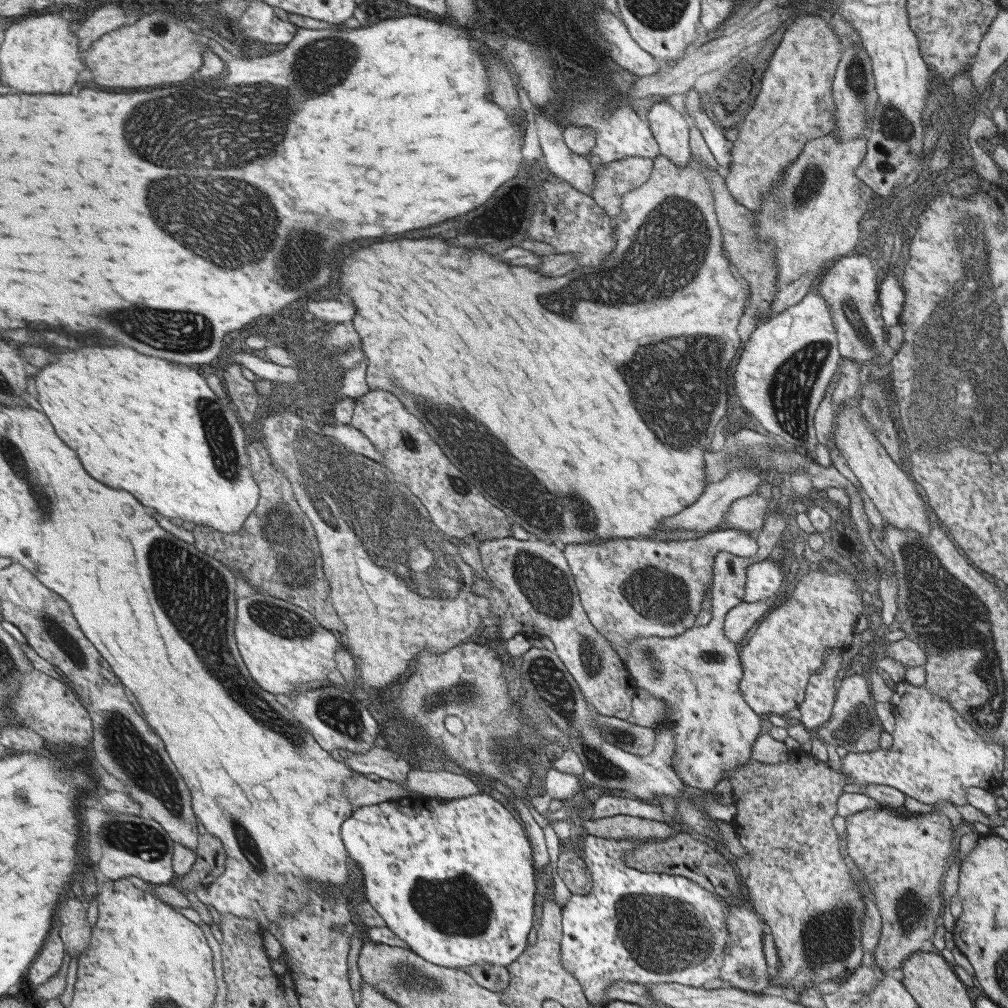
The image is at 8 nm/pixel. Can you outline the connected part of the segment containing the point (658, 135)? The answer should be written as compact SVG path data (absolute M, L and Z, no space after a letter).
M662 98L656 100L646 116L660 154L677 166L687 165L691 158L689 132L682 114L673 110L667 100Z

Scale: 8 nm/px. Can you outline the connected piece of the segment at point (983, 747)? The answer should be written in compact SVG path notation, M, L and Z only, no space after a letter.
M898 682L895 699L890 703L892 708L894 728L890 734L892 745L888 749L877 748L871 752L847 753L839 761L843 775L851 776L854 783L846 783L841 788L843 793L863 793L865 784L889 785L900 790L904 795L910 796L925 804L937 804L938 800L949 801L954 806L962 806L968 802L969 788L979 787L985 790L993 790L999 787L1001 782L1001 770L1003 770L1003 748L999 743L991 743L945 699L927 691L923 685L911 686L911 684Z

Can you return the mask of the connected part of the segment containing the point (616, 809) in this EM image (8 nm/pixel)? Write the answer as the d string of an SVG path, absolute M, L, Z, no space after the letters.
M611 795L600 796L591 805L593 807L592 820L621 814L658 822L672 822L672 819L663 813L658 804L646 803L639 799L631 800Z

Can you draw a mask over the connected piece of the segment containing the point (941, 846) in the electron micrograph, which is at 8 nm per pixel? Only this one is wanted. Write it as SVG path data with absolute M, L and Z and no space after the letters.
M879 804L875 810L863 810L844 817L844 826L847 856L858 870L858 876L880 914L882 925L873 950L873 964L881 972L901 968L907 954L919 951L921 942L929 940L935 930L935 918L941 910L939 878L953 852L949 818L936 807L931 812L900 816Z

